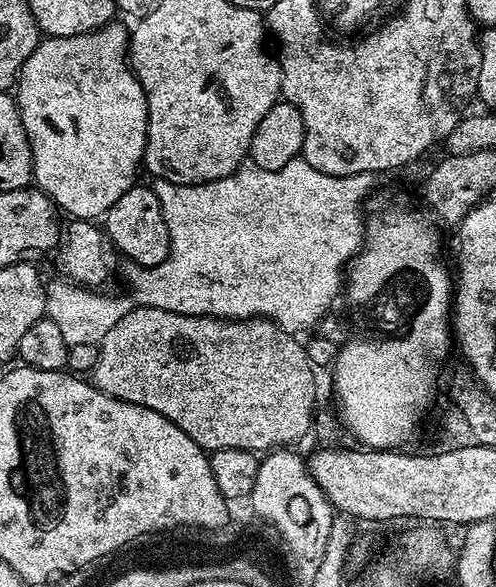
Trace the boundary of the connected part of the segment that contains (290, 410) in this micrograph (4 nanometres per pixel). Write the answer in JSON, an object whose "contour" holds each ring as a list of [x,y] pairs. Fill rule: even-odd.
{"contour":[[[133,306],[98,344],[98,361],[90,379],[110,397],[162,413],[209,453],[222,449],[257,453],[288,449],[314,427],[317,414],[317,372],[306,357],[304,343],[296,339],[293,332],[282,330],[270,319],[212,319]]]}

